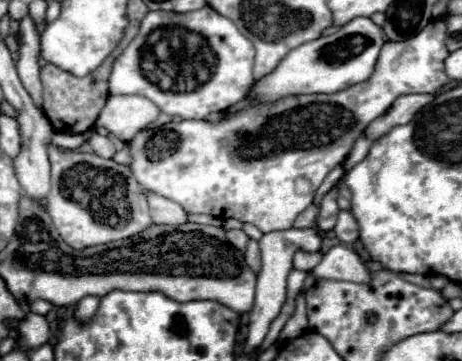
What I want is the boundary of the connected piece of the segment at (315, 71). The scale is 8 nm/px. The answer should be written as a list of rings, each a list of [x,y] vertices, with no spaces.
[[[369,17],[353,19],[351,23],[343,25],[337,33],[313,39],[303,43],[267,79],[261,79],[253,85],[251,93],[255,95],[255,103],[263,99],[279,99],[279,95],[301,95],[301,93],[335,93],[347,89],[355,83],[369,79],[375,71],[375,63],[379,59],[379,51],[385,43],[383,29],[375,25]]]

